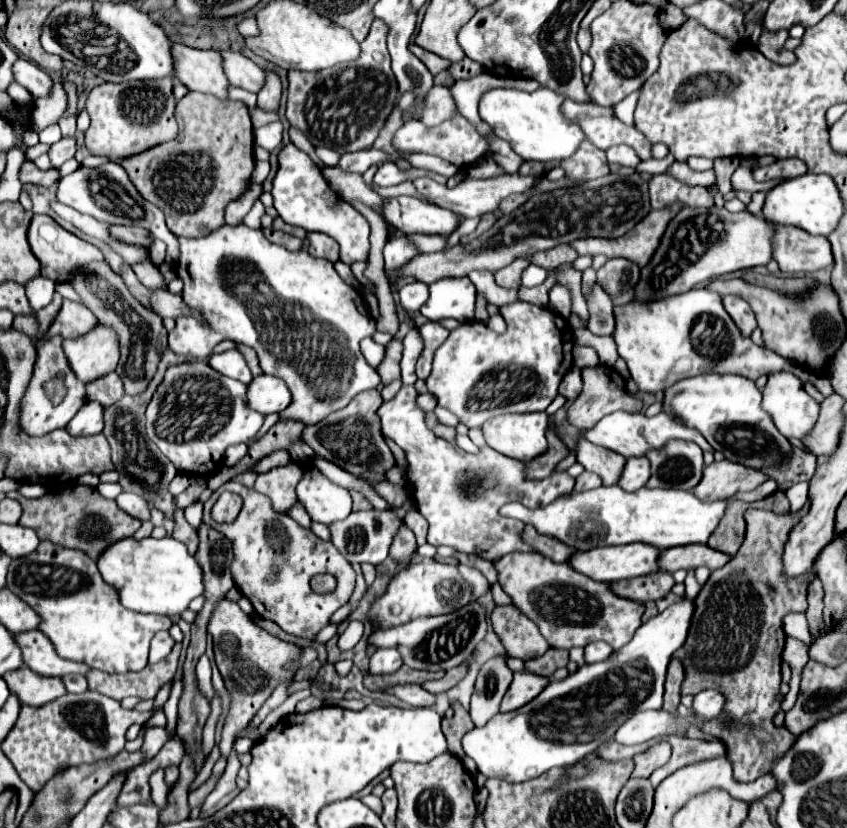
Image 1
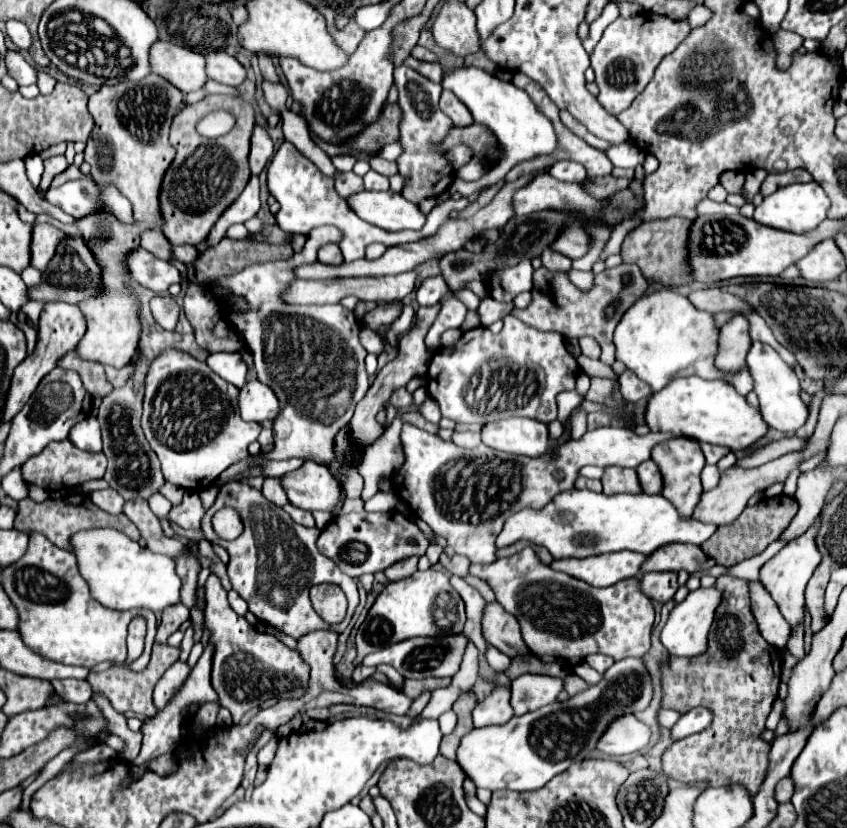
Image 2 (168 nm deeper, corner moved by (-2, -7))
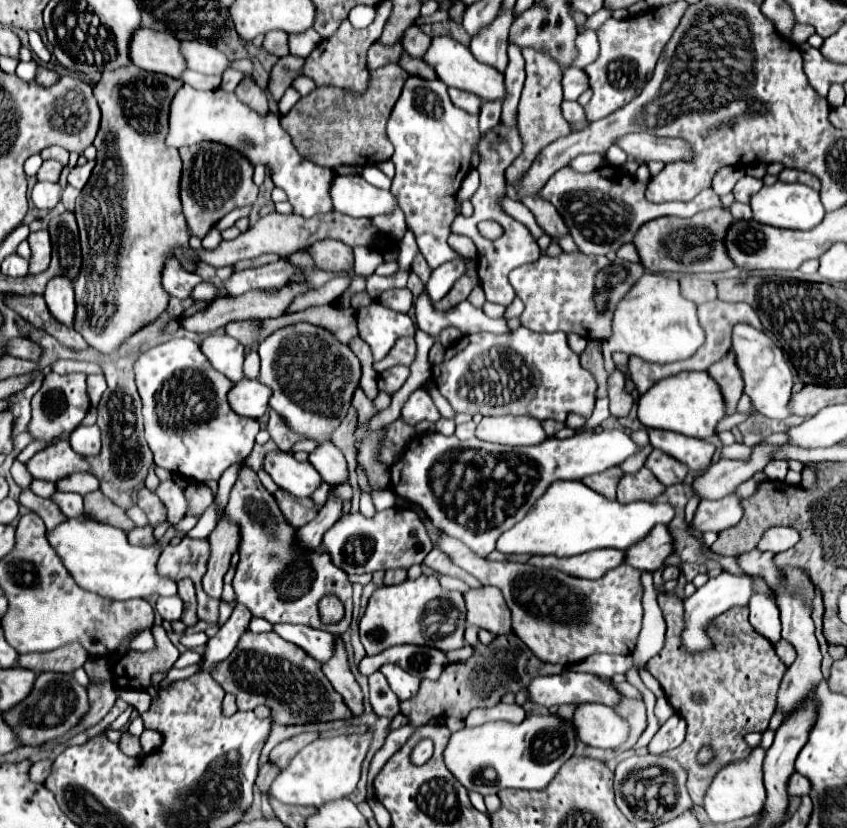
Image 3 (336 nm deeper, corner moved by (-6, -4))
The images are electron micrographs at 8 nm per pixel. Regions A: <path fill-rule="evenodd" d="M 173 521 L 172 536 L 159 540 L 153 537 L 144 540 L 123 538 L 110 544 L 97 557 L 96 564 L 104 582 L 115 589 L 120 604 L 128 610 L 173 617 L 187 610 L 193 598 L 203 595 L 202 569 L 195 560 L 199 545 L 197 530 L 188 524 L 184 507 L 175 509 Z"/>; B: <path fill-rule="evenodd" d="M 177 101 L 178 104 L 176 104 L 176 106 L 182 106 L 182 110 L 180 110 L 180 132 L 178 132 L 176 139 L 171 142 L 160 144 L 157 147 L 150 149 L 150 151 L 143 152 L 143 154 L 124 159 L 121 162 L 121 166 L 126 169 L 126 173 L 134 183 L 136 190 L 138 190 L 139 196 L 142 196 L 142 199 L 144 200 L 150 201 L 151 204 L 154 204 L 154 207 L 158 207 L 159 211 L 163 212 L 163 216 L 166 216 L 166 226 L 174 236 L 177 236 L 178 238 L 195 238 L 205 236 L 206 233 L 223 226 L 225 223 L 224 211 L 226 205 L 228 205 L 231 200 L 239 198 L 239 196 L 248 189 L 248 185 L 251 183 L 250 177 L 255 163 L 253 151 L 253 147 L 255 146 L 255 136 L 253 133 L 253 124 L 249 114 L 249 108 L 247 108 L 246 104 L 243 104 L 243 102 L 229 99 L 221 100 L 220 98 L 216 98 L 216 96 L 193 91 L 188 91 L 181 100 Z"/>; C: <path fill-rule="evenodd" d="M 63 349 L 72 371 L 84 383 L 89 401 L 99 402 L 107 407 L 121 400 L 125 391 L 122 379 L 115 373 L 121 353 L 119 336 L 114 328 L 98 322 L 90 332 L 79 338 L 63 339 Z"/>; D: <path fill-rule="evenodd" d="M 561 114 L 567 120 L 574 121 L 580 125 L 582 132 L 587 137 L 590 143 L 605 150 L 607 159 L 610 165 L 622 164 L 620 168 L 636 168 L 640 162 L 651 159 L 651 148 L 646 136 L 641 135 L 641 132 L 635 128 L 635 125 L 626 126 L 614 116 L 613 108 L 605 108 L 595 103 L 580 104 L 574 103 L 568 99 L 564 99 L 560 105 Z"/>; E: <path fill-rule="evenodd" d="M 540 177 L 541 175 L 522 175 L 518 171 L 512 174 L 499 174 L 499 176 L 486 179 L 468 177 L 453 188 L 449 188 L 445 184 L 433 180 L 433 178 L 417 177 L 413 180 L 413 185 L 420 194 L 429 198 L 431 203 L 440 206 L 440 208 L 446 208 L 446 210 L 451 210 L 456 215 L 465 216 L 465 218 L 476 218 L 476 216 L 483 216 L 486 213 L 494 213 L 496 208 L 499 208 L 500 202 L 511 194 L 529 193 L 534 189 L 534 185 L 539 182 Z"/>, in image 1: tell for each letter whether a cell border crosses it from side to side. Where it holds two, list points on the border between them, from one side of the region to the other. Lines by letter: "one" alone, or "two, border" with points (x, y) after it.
A: two, border (171, 536), (179, 540), (194, 557)
B: one
C: two, border (114, 372), (98, 376), (85, 385)
D: two, border (606, 151), (613, 145), (625, 143), (642, 160)
E: one

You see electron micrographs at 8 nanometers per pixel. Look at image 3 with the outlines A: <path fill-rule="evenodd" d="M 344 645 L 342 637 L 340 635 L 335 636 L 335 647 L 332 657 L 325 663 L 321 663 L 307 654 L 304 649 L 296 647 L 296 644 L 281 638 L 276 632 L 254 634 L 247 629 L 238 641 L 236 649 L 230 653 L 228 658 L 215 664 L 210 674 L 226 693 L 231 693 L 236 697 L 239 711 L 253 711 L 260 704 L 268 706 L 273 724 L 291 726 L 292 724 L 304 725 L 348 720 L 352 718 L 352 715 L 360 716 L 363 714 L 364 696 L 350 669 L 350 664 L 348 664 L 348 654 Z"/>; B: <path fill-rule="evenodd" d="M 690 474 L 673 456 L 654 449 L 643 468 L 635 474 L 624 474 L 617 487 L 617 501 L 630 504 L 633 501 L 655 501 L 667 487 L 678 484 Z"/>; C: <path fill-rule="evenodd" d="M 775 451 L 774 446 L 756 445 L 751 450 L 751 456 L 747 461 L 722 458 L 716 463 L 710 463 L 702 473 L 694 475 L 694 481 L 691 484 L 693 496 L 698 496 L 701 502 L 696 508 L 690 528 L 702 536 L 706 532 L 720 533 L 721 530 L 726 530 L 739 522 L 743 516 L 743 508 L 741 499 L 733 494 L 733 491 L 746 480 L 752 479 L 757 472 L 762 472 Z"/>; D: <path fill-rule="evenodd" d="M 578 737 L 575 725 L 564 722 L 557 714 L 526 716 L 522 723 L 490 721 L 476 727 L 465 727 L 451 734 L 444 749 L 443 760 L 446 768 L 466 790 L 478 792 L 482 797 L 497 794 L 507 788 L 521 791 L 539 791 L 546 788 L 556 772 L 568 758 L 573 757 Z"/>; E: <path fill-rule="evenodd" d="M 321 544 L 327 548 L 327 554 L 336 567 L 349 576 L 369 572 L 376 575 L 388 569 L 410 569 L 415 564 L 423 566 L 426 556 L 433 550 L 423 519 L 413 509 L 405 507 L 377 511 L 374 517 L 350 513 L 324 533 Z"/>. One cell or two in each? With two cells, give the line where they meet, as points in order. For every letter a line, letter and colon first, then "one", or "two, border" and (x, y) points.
A: two, border (323, 663), (321, 670), (352, 714)
B: two, border (645, 465), (655, 477), (666, 487)
C: two, border (732, 494), (728, 493), (717, 499), (703, 499), (701, 501)
D: one
E: one

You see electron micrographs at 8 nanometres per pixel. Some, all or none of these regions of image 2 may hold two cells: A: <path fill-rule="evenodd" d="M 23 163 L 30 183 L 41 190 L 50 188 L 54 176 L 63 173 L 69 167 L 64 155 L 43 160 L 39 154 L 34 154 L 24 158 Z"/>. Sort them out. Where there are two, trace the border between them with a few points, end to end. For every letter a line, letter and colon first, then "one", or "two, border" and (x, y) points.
A: two, border (43, 160), (44, 168), (39, 180), (39, 188)

